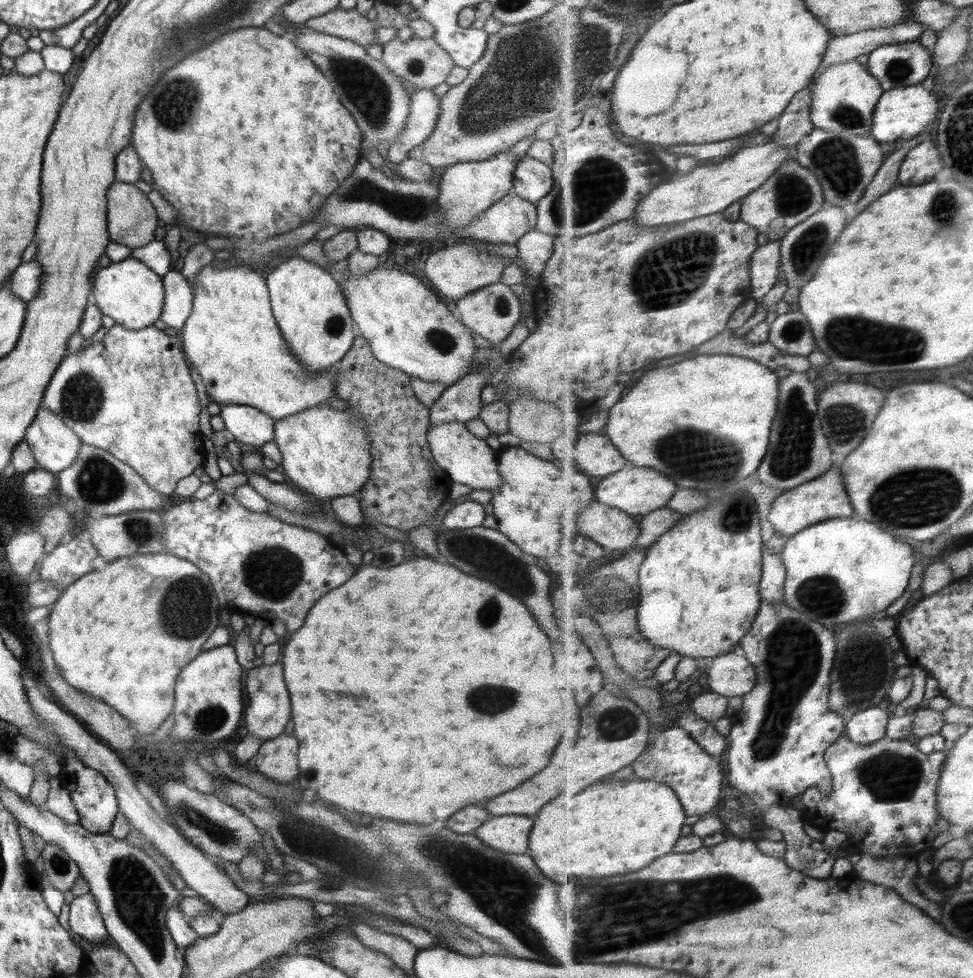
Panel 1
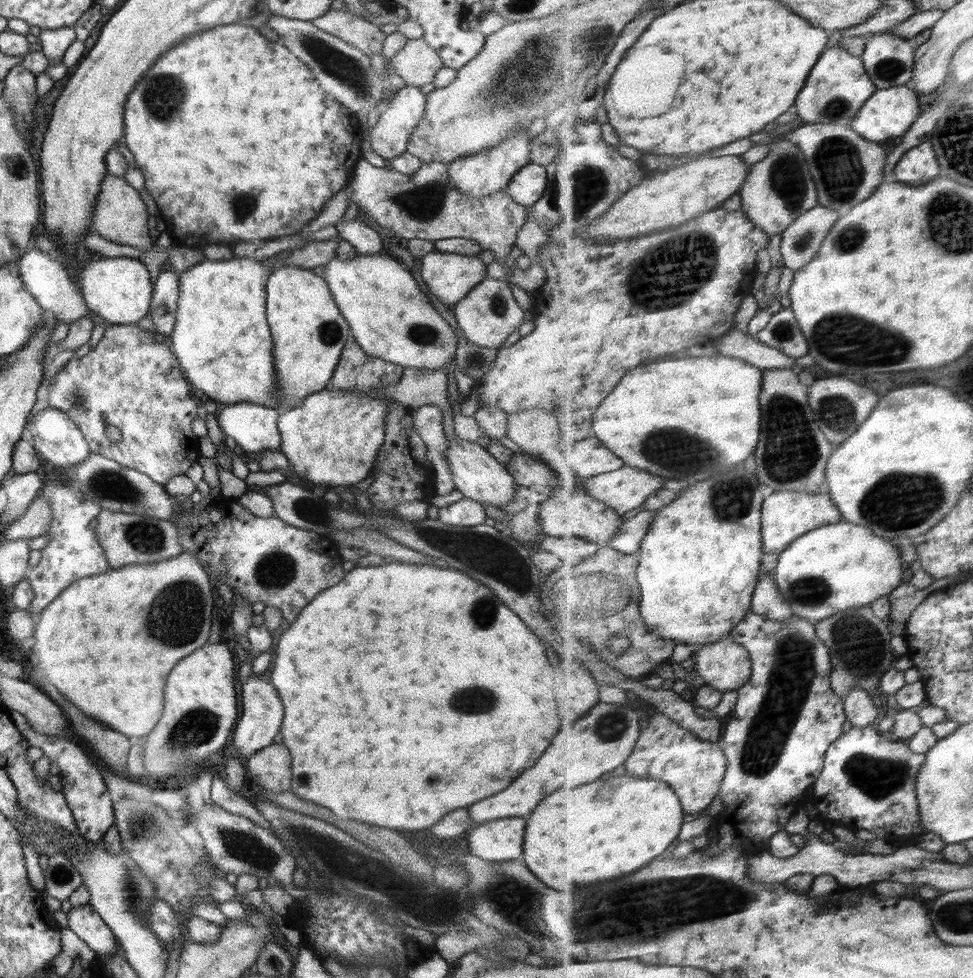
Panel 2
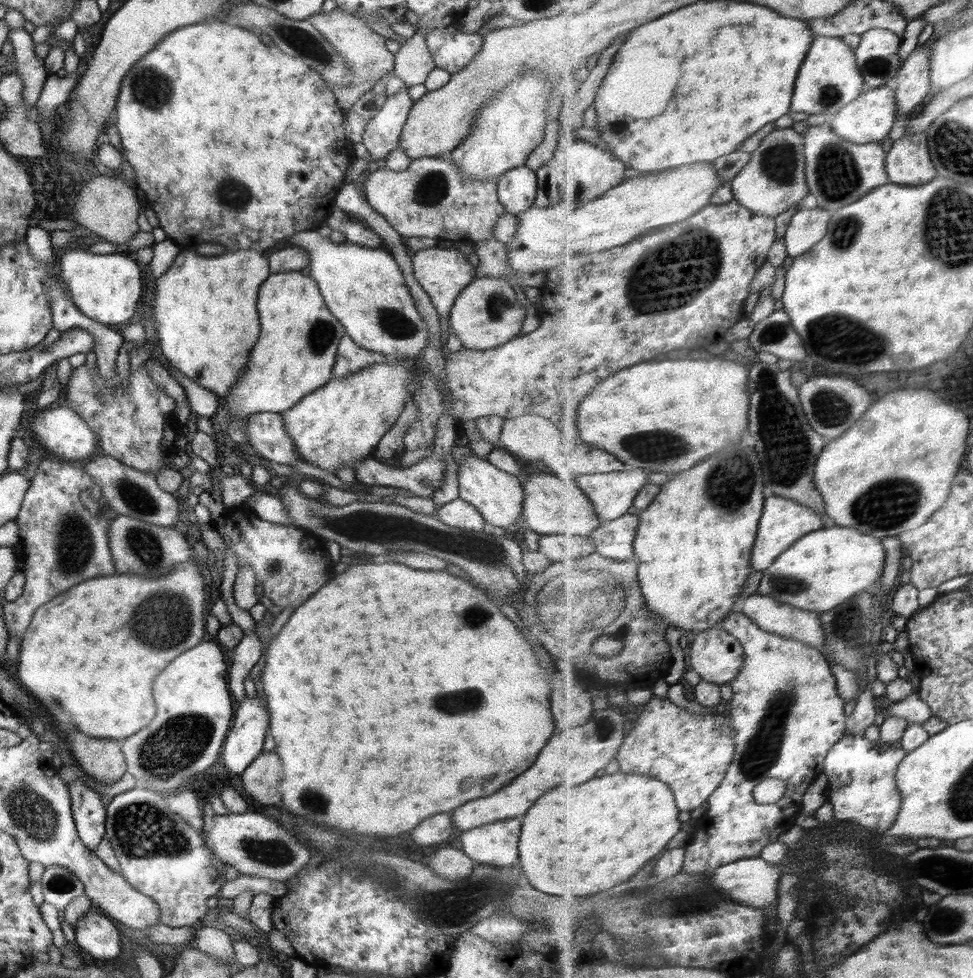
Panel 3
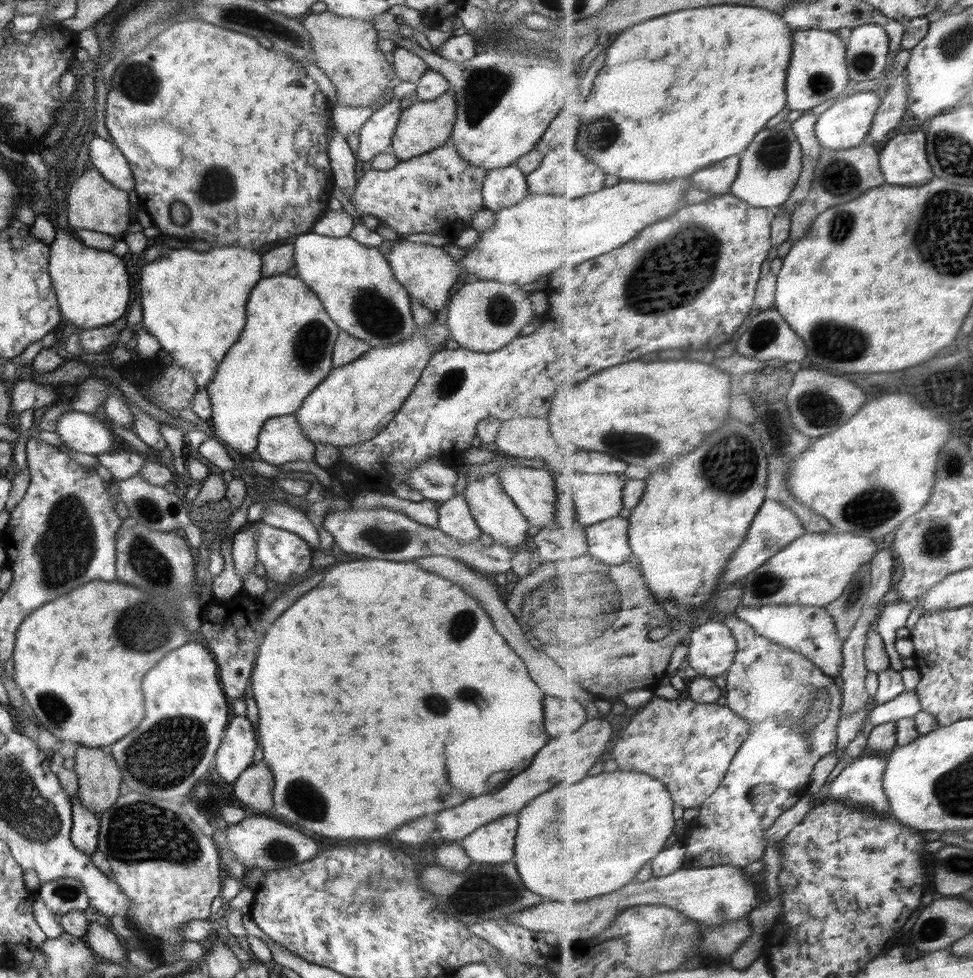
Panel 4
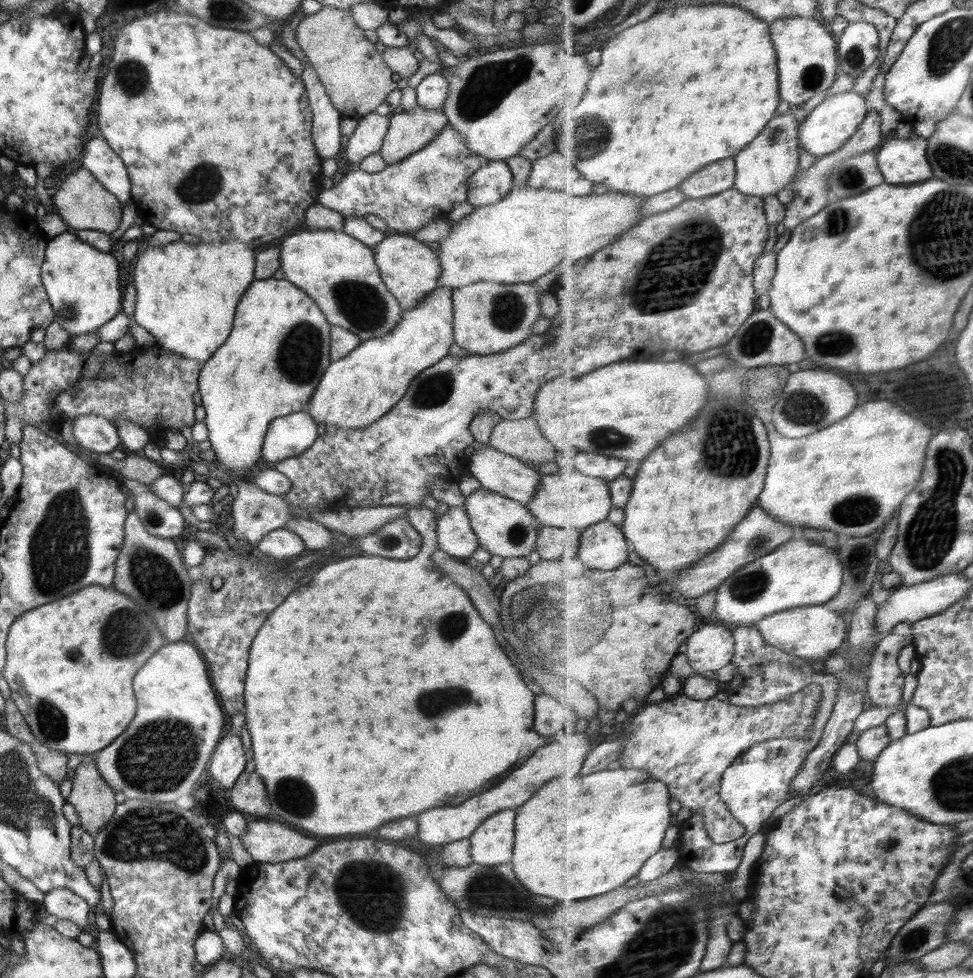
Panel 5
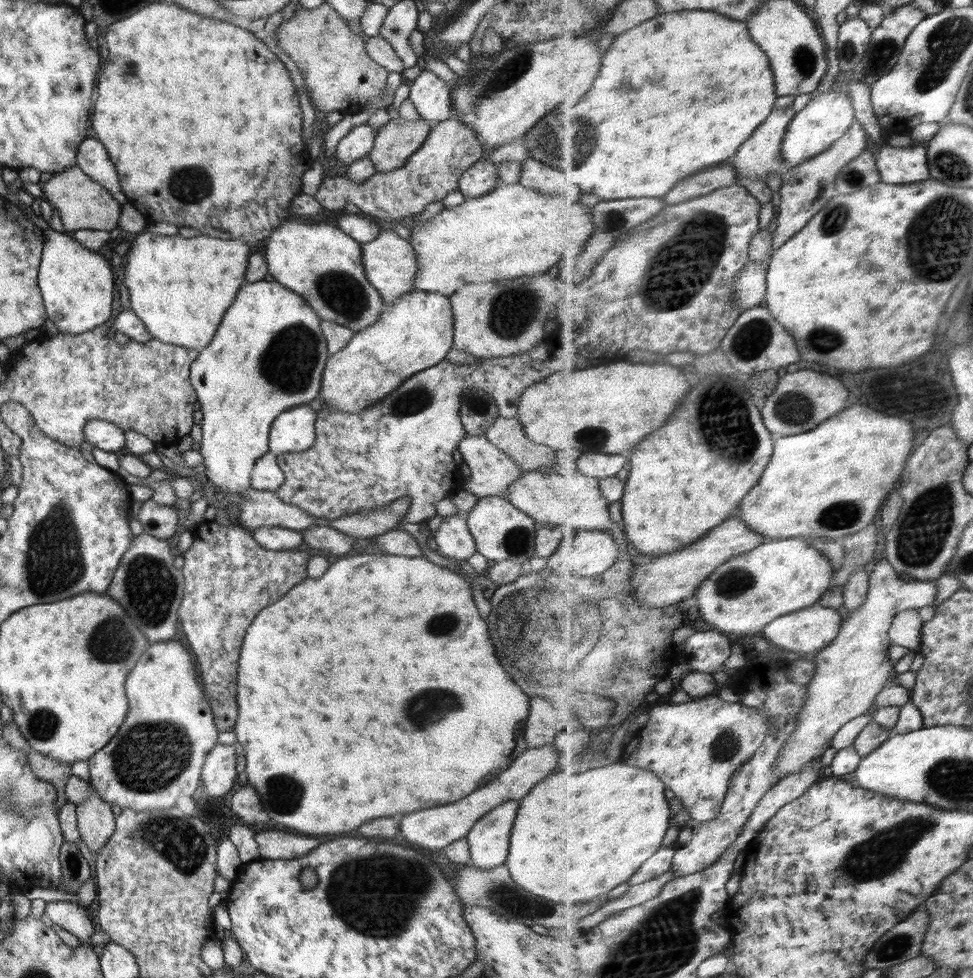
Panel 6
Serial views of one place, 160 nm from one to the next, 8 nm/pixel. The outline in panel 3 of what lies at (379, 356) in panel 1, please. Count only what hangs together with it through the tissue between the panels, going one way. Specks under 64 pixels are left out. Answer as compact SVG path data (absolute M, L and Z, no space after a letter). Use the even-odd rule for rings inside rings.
M305 230L288 237L294 246L305 248L309 256L312 277L325 300L328 310L345 328L345 334L365 350L384 354L394 359L418 361L429 343L430 331L410 294L403 272L395 258L381 248L366 248L352 243L334 244L329 237L322 237L316 230Z

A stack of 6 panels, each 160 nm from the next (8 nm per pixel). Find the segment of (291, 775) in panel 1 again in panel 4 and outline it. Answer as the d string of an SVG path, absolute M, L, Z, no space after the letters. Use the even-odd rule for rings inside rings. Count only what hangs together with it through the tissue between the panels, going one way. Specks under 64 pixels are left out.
M256 760L234 782L234 794L236 794L236 798L242 804L246 804L246 806L250 806L254 810L260 810L260 812L266 812L266 810L273 808L272 788L274 788L274 776L272 776L270 768L264 762L256 764Z

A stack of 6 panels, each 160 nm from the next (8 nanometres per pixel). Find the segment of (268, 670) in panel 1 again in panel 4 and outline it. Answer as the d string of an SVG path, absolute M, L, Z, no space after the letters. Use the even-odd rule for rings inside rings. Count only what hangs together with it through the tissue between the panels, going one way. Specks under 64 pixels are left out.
M236 715L227 724L220 748L215 754L214 766L218 774L228 784L234 784L236 778L257 760L254 756L256 748L256 732L252 730L250 720L246 715Z

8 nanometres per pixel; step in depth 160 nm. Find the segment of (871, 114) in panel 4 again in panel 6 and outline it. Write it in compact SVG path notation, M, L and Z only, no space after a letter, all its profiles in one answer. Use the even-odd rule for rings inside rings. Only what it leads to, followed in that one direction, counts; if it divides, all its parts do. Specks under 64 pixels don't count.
M831 91L812 100L808 107L797 112L796 119L792 121L782 145L782 154L786 162L792 166L798 166L833 148L835 143L840 141L858 121L852 102L853 98L849 93Z

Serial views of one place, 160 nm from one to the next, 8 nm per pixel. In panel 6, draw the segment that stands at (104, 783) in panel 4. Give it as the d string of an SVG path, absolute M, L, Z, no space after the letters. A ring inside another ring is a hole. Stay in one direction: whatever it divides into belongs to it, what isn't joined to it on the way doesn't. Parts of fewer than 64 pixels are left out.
M91 786L90 796L75 805L75 811L81 839L91 854L96 856L115 832L115 816L111 806Z

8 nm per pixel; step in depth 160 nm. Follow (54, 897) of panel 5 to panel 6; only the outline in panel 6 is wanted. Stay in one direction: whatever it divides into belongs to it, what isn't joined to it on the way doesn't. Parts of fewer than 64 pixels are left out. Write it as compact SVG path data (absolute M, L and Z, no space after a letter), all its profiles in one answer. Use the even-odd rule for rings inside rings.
M70 901L48 902L45 912L54 924L77 936L82 945L94 947L90 940L95 930L84 906Z

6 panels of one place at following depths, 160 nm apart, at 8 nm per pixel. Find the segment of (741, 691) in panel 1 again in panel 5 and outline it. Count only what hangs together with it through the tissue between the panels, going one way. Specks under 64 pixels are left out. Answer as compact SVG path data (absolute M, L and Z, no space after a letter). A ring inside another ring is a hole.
M723 623L708 624L689 638L688 652L692 666L702 672L718 672L735 660L737 640Z

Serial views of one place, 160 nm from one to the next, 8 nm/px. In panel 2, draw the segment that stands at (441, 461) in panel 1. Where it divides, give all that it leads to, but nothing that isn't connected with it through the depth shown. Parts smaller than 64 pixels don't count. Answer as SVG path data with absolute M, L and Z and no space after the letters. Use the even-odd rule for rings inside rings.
M458 435L456 438L450 438L450 440L447 440L445 461L452 471L455 489L470 500L482 504L494 504L494 506L502 509L515 495L516 483L514 477L506 470L504 464L498 462L487 449L477 442L473 443L460 439Z

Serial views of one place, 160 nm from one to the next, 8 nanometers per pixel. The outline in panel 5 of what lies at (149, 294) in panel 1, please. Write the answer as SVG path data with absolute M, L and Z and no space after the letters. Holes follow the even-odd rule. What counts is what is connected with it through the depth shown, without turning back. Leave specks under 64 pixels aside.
M63 232L47 241L41 279L47 292L55 321L71 335L94 333L122 311L123 291L119 275L122 260L111 253L100 252L88 243L80 242L75 232Z

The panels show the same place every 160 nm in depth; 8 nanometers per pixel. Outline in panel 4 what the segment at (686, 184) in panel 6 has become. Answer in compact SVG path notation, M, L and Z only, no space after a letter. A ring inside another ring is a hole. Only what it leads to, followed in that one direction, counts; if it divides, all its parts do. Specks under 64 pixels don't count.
M741 155L725 158L723 161L718 161L716 164L693 174L693 186L716 195L728 193L739 177L741 166Z

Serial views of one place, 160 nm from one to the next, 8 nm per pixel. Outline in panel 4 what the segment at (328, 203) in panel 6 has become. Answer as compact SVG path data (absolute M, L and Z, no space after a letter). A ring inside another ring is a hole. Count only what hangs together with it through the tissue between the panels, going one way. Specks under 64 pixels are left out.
M451 141L428 153L399 163L392 170L380 170L366 167L364 175L357 180L355 194L350 198L355 210L360 214L372 215L396 231L400 237L408 234L439 234L452 241L471 226L470 221L476 213L484 210L482 185L487 170L466 162L456 151Z

